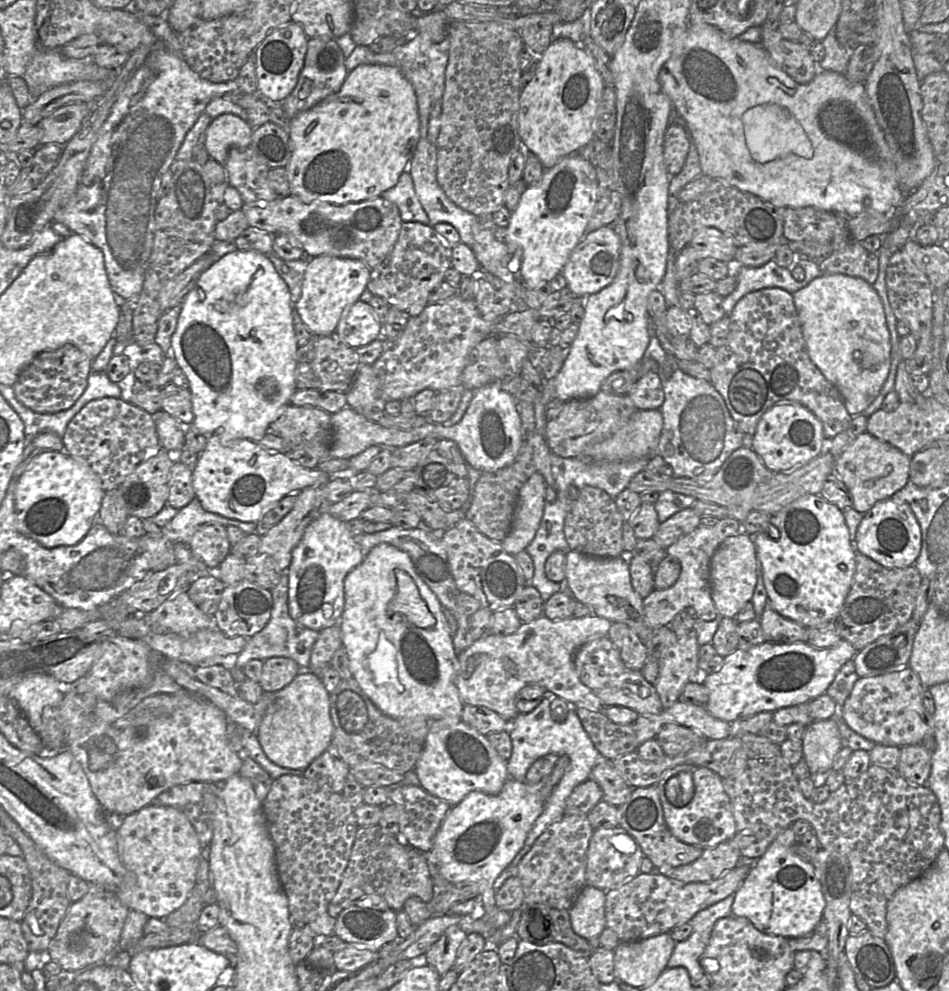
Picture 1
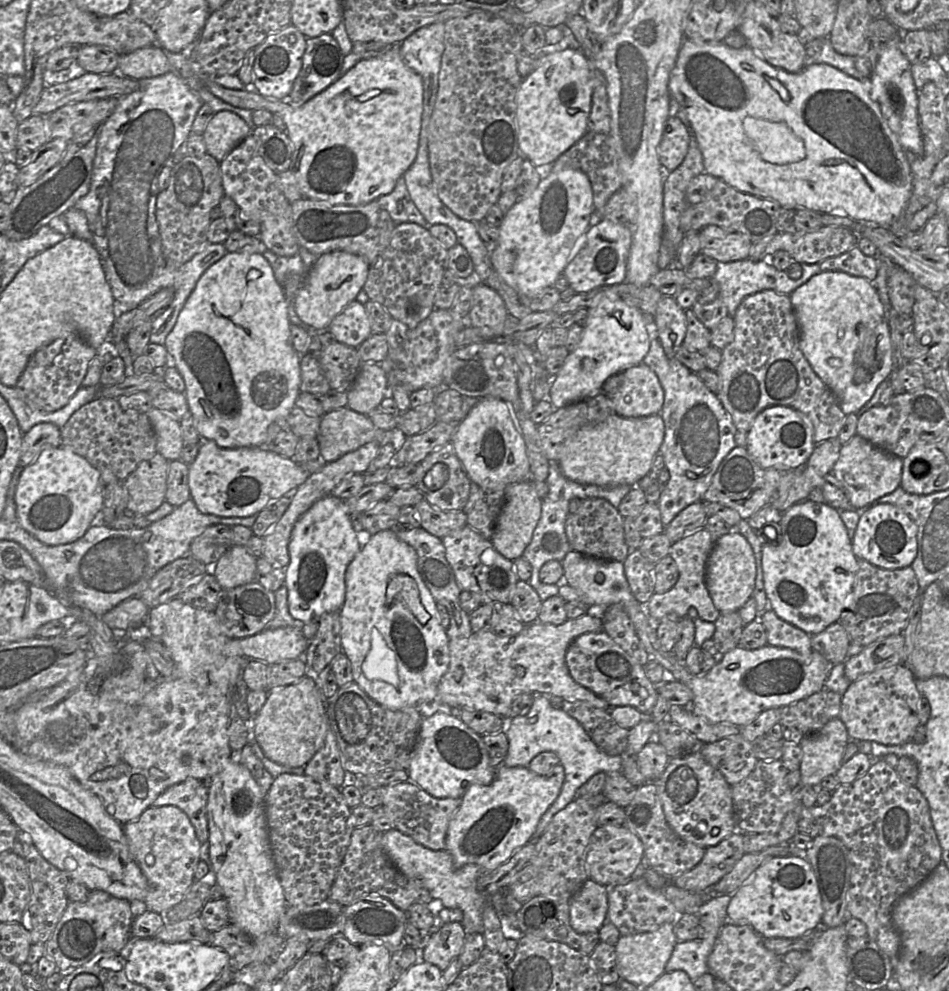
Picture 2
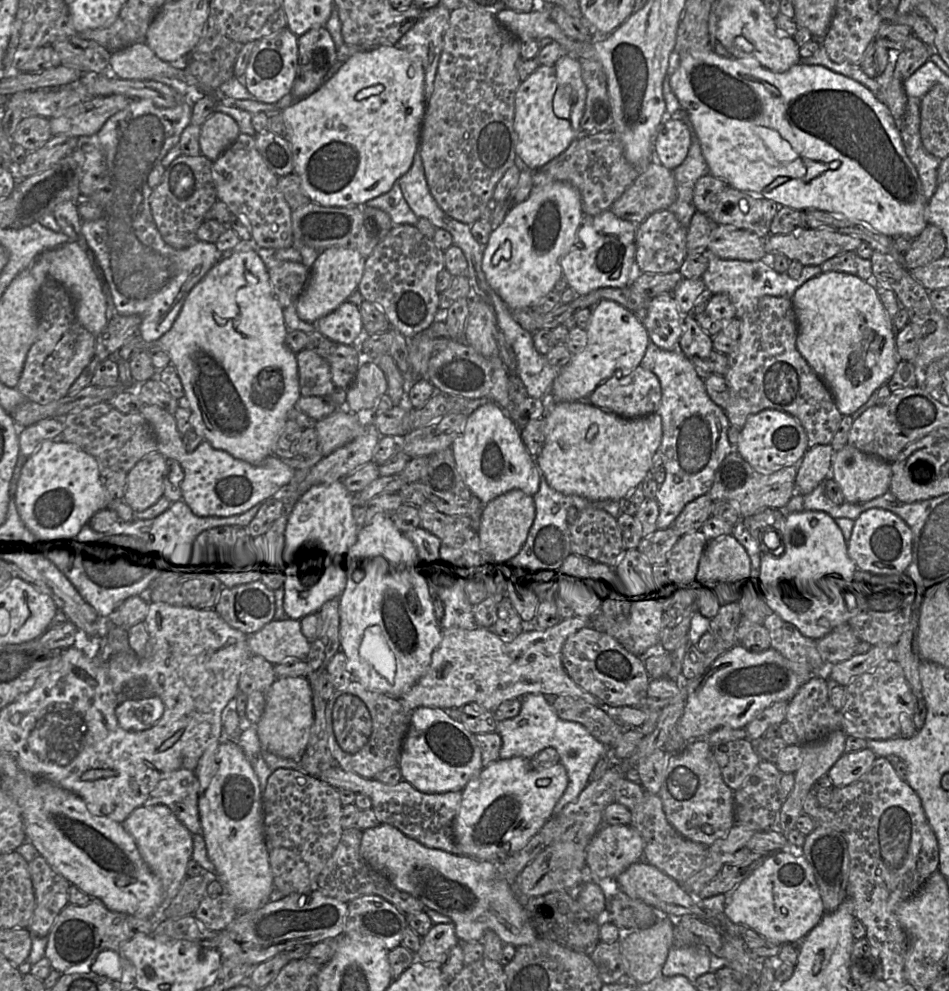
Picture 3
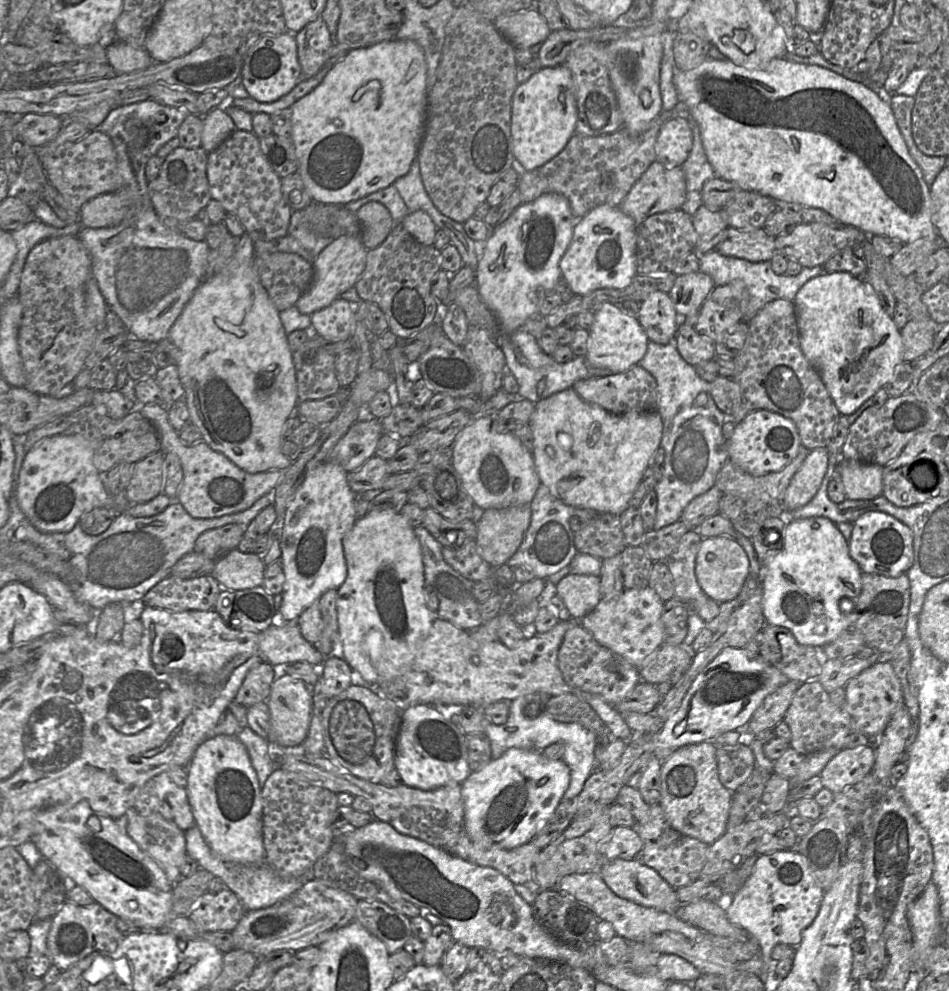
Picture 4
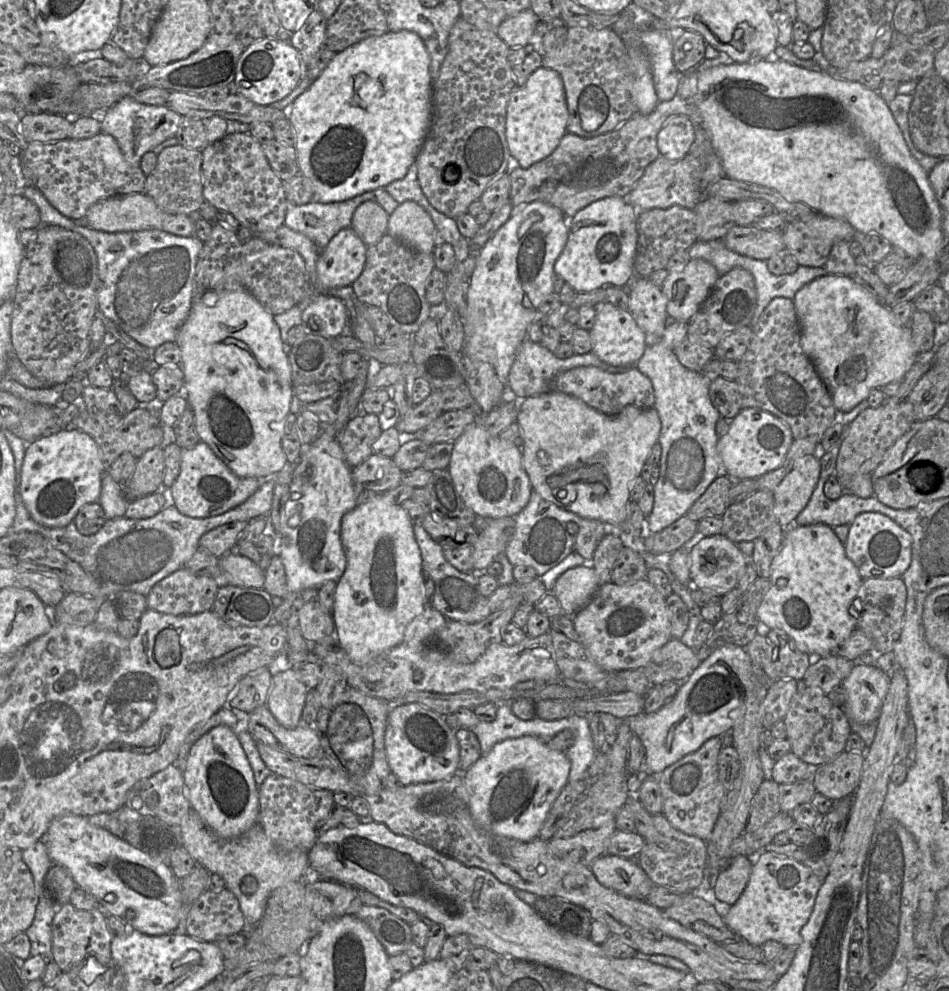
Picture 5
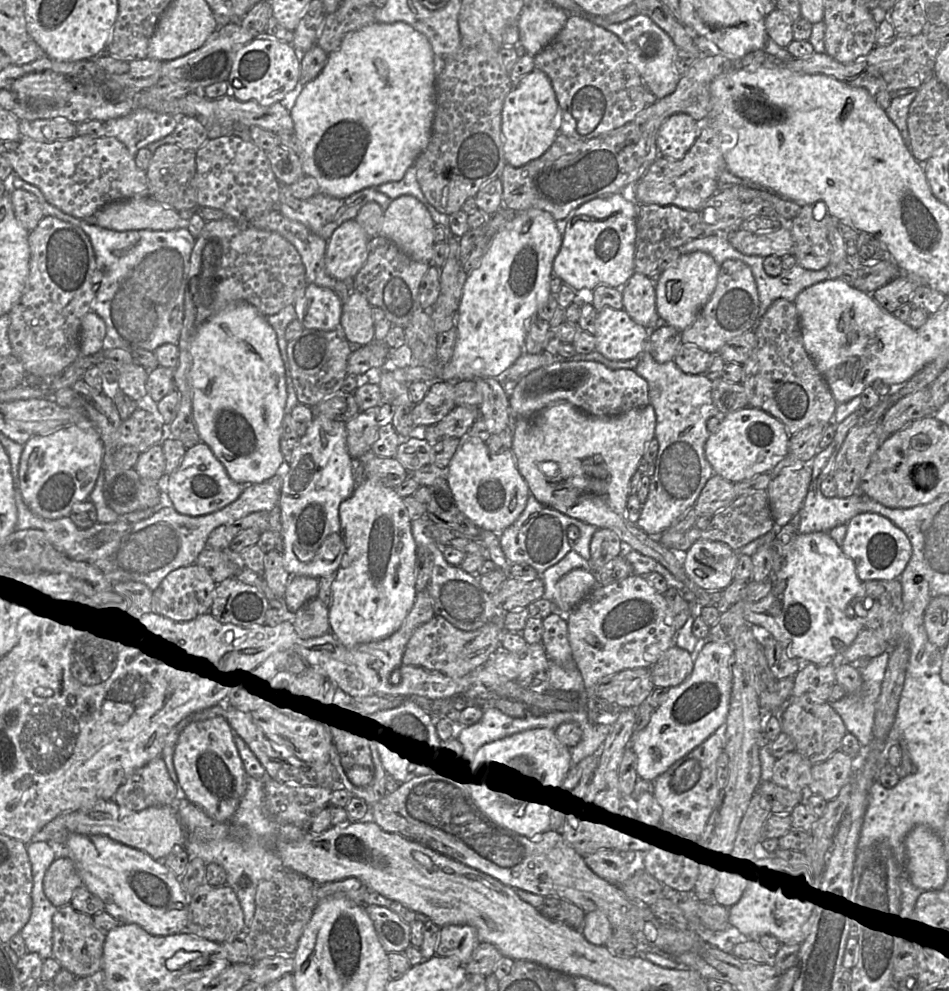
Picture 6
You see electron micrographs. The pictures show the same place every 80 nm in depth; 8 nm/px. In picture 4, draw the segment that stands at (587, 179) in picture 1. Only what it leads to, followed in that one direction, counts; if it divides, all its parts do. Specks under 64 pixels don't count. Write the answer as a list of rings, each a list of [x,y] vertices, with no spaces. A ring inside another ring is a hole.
[[[557,193],[542,194],[528,203],[521,203],[503,223],[495,226],[475,270],[475,287],[479,297],[493,313],[503,332],[512,333],[526,319],[539,311],[542,301],[554,291],[561,275],[559,261],[569,247],[575,224],[580,218],[573,215],[569,201]]]

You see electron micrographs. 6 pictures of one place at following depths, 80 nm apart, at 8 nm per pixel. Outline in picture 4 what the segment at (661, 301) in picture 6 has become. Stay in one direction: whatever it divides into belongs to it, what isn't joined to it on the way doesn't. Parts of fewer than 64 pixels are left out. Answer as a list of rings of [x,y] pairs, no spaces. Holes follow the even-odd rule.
[[[697,271],[677,276],[668,295],[676,314],[689,315],[700,309],[714,287],[710,276]]]

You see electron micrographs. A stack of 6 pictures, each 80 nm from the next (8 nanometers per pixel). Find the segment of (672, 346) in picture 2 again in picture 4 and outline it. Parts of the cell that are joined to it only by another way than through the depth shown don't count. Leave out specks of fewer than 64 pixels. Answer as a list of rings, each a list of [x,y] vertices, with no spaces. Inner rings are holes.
[[[655,291],[642,301],[637,321],[649,341],[667,345],[675,337],[676,311],[668,293]]]

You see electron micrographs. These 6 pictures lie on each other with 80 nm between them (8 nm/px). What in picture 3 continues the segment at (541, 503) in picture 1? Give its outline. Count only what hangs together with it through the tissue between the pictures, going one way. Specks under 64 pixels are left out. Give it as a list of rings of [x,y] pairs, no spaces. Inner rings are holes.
[[[512,489],[484,505],[477,532],[498,560],[511,562],[524,546],[534,518],[533,496]]]

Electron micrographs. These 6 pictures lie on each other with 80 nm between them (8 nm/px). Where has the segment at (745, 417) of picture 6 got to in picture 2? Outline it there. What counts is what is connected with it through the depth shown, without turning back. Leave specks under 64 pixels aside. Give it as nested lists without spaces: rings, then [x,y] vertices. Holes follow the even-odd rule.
[[[782,405],[771,406],[760,412],[746,433],[746,439],[747,452],[764,469],[802,469],[816,445],[810,419],[805,414]]]

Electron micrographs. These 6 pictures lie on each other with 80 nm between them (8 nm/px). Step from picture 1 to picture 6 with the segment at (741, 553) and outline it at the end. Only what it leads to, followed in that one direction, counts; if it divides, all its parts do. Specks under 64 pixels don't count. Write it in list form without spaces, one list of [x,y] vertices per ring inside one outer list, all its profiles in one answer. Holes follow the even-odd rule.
[[[699,540],[681,558],[686,574],[698,586],[723,591],[734,580],[738,551],[724,542]]]

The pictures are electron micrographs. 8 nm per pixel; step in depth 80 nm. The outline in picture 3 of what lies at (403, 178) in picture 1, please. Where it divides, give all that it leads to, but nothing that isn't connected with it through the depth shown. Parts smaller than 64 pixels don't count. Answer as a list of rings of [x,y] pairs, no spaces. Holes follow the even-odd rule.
[[[398,181],[395,182],[389,192],[367,201],[363,205],[386,212],[390,216],[393,226],[401,224],[415,226],[419,220],[407,204]]]

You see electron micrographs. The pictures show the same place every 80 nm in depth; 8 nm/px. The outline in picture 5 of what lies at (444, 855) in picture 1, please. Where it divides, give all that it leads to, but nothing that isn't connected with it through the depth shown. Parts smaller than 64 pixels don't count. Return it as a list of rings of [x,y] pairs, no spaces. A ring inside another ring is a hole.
[[[522,736],[519,738],[511,738],[498,742],[493,746],[490,752],[479,758],[466,772],[462,772],[464,773],[464,783],[469,797],[470,813],[479,825],[493,834],[513,838],[523,842],[531,841],[538,837],[551,805],[556,800],[563,787],[568,783],[570,768],[571,763],[565,752],[550,748],[547,745],[547,740],[543,740],[535,736]]]

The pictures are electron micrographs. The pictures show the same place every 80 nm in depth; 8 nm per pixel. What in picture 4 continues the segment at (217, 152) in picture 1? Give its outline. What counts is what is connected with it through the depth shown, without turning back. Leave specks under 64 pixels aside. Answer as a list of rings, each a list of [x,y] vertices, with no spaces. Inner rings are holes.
[[[215,108],[203,117],[201,147],[210,153],[225,141],[234,131],[231,117],[222,109]]]

